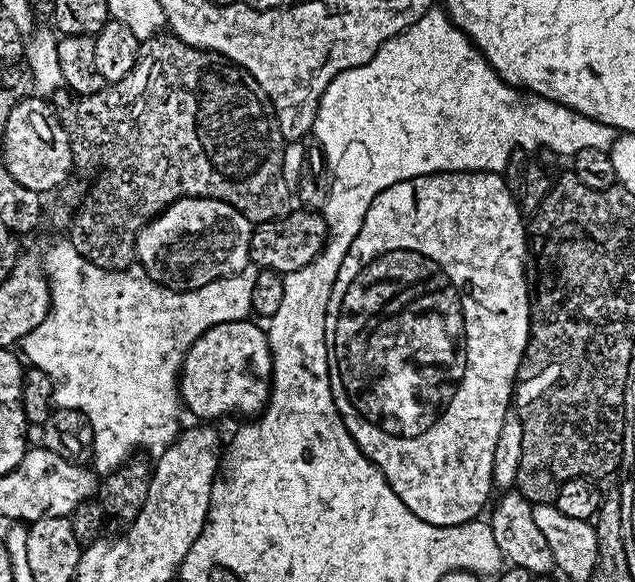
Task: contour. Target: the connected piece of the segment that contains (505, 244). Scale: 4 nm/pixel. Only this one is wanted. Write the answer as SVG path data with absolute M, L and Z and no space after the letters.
M434 172L402 180L381 190L381 194L373 198L361 230L357 238L353 238L349 254L345 254L345 262L341 262L325 314L333 402L353 442L377 465L393 494L397 494L417 518L442 528L467 524L482 513L479 511L483 507L488 507L487 499L493 493L493 450L497 446L497 434L501 434L501 422L513 404L519 364L523 361L531 325L529 276L525 271L529 260L529 236L520 205L516 197L515 200L511 197L503 179L498 172Z

